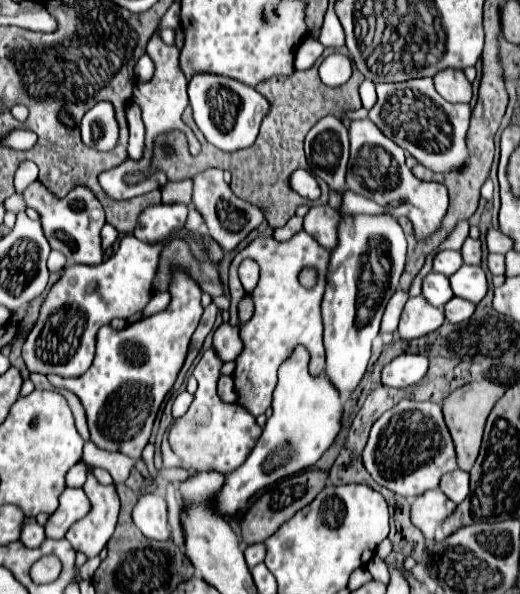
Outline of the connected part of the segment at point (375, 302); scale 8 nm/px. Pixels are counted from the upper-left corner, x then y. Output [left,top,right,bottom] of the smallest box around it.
[322,215,406,397]

